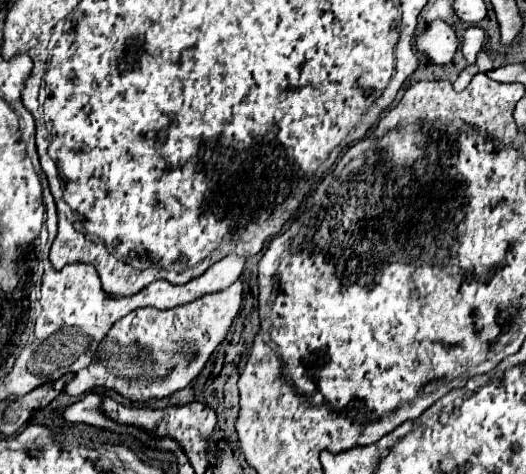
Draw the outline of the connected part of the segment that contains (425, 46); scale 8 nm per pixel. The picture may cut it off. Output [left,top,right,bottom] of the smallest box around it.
[416,21,460,65]

